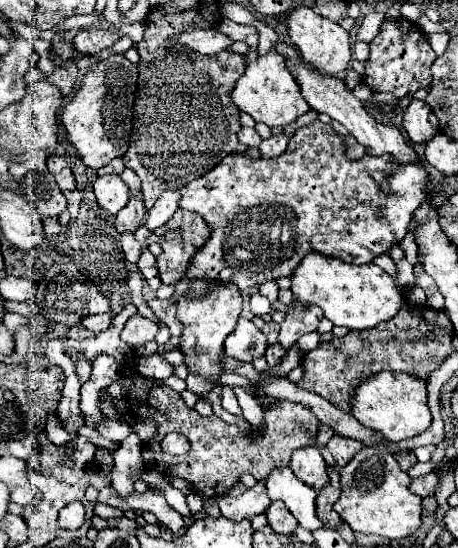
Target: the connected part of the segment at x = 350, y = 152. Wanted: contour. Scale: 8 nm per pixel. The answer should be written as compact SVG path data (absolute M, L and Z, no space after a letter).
M345 137L344 139L345 145L346 145L346 142L348 142L347 150L346 150L346 156L348 159L357 160L367 154L367 149L365 149L365 147L363 147L362 145L359 145L358 143L353 142L353 138L347 139L347 137Z

